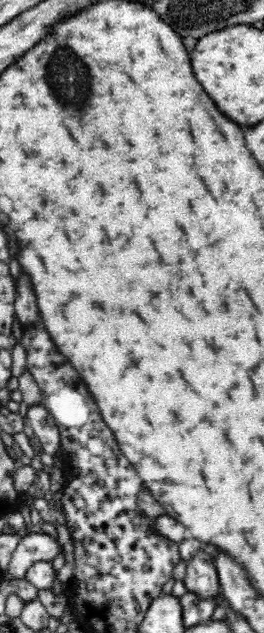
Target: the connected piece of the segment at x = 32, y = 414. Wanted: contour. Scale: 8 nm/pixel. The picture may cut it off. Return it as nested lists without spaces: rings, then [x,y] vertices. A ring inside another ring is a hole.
[[[38,403],[28,407],[25,417],[28,419],[27,424],[32,427],[40,440],[40,449],[49,455],[58,456],[61,449],[61,435],[50,412]]]

